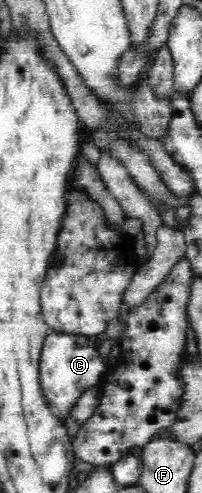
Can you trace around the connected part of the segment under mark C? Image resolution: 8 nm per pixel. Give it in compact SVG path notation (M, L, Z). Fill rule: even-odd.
M55 332L44 341L39 362L43 392L64 420L70 416L72 405L78 402L84 390L100 387L109 369L106 359L100 358L97 348L86 337Z

